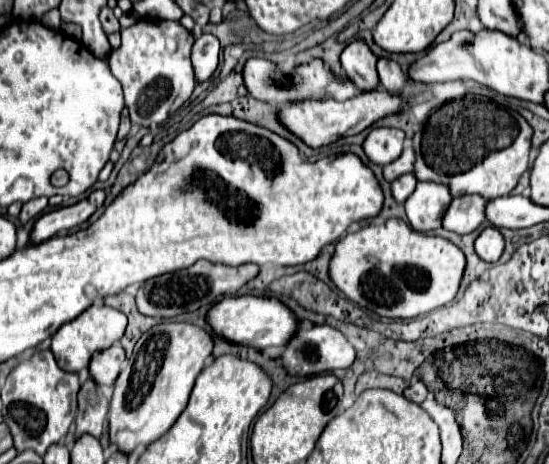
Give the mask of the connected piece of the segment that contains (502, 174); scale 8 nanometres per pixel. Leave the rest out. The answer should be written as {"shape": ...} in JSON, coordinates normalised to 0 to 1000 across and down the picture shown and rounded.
{"shape":[[[847,205],[843,213],[829,213],[796,231],[781,248],[763,300],[756,300],[756,364],[752,369],[756,369],[760,390],[792,390],[792,394],[814,399],[825,425],[869,416],[883,425],[887,433],[894,433],[894,429],[927,420],[931,407],[942,399],[945,377],[956,373],[960,351],[964,351],[967,291],[971,282],[964,265],[934,235],[923,235],[872,205]]]}

